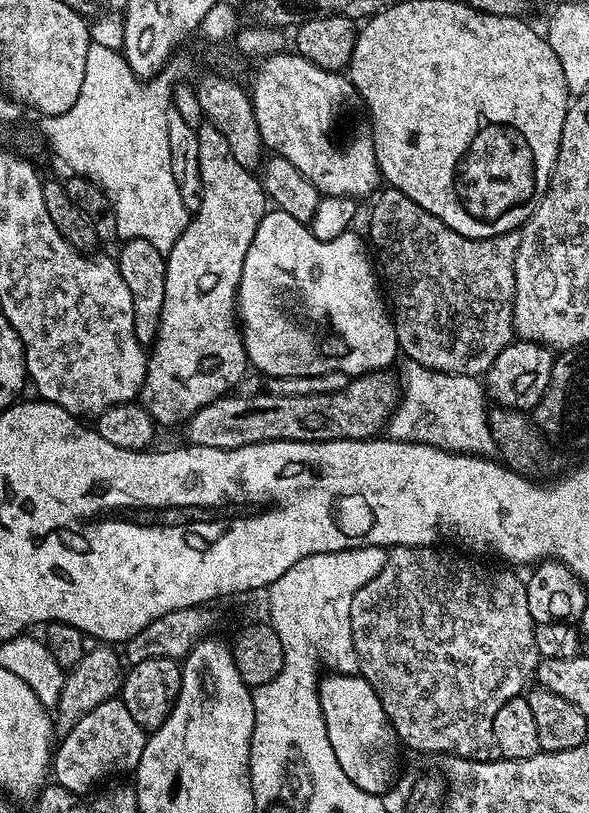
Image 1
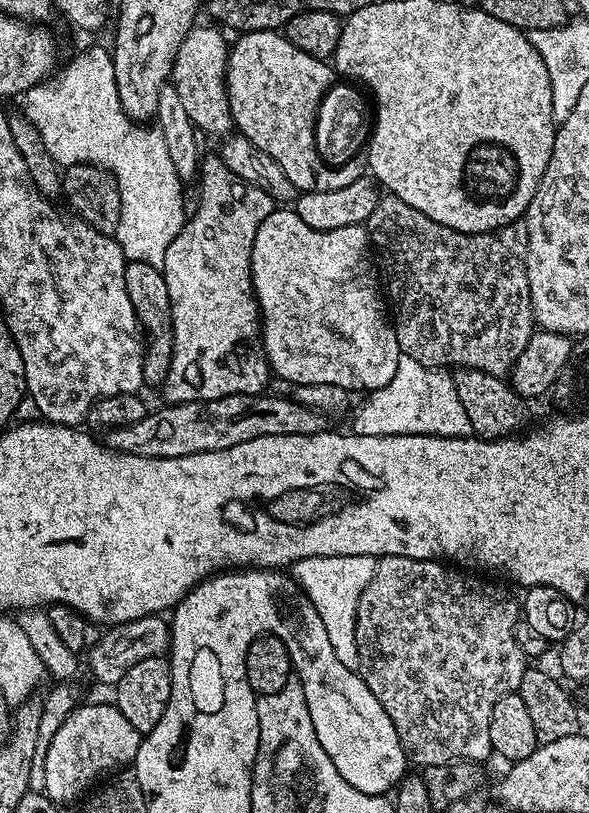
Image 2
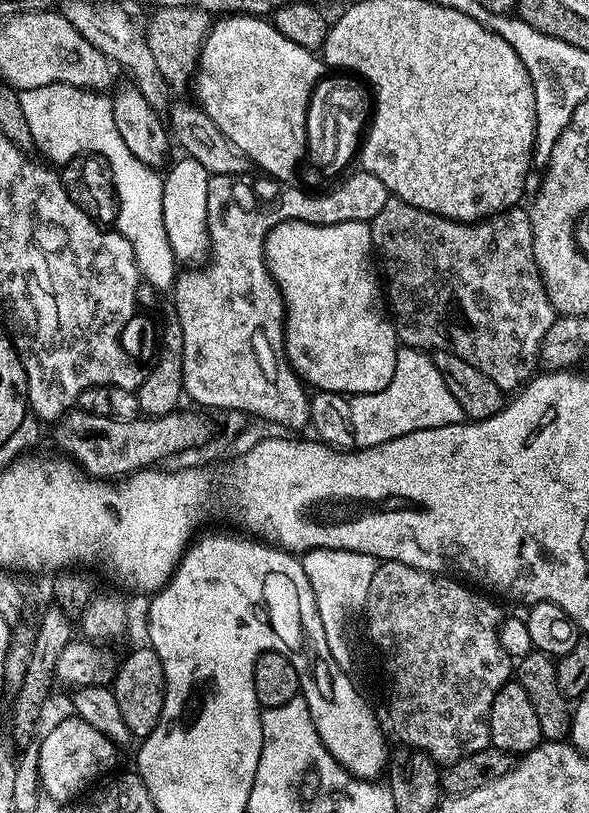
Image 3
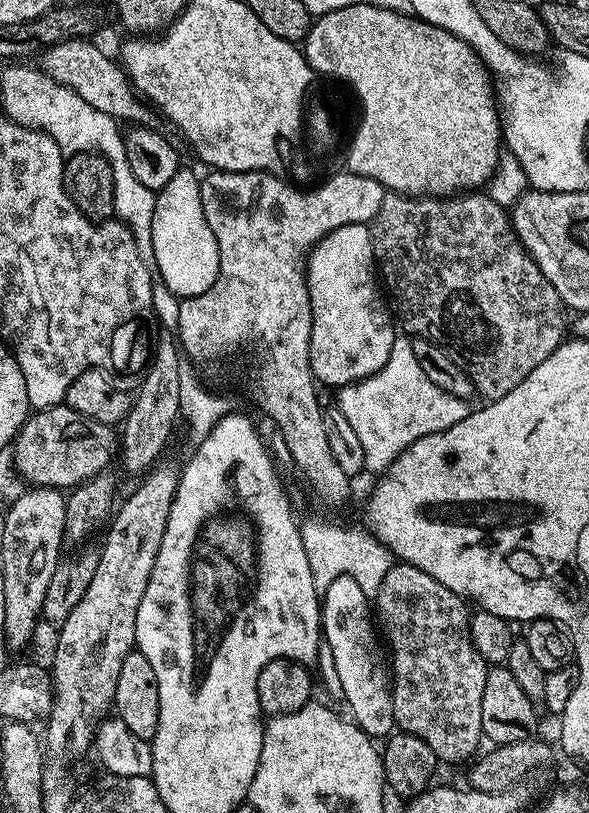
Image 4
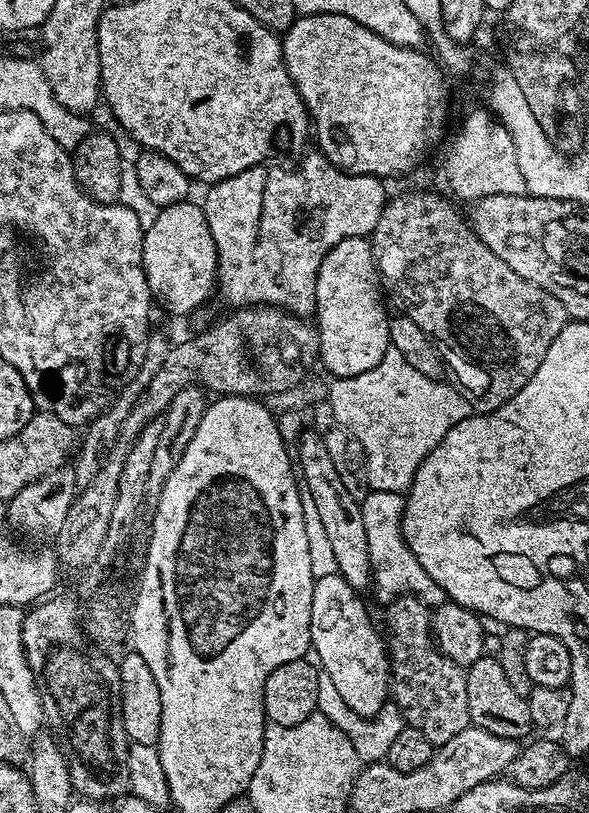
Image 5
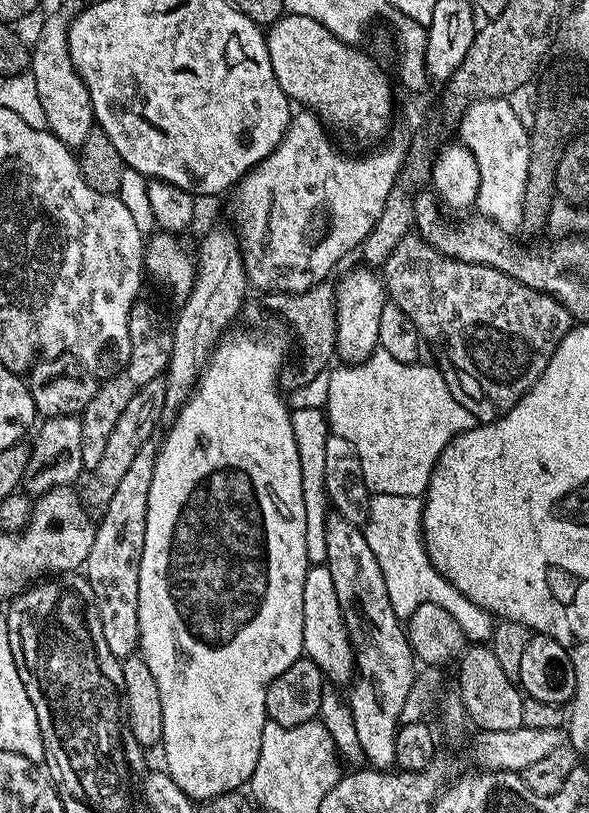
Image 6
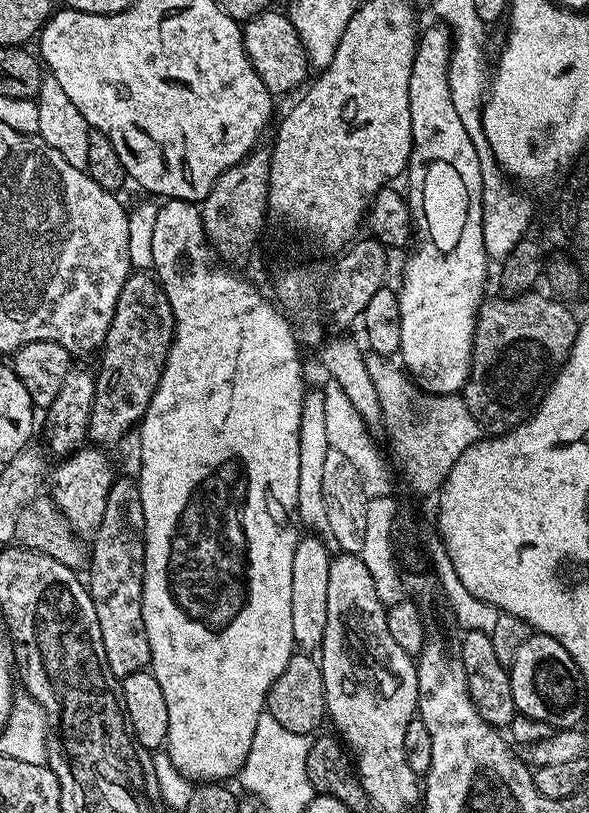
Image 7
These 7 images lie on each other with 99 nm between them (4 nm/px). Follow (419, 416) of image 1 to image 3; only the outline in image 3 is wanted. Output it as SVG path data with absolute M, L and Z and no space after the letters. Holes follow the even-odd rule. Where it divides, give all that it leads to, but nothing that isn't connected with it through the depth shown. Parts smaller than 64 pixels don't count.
M401 347L396 354L394 378L390 378L390 386L381 392L352 396L350 419L354 425L356 448L361 449L402 438L402 434L410 434L414 430L463 424L466 417L454 394L450 394L446 382L442 382L442 374L438 374L431 355L420 348Z

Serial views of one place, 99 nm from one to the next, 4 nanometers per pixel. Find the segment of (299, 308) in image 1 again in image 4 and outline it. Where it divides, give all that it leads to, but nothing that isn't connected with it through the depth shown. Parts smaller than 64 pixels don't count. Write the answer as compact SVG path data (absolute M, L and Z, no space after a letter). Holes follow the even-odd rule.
M347 224L338 226L338 230L326 234L326 238L319 240L308 253L306 275L312 307L310 366L313 376L321 385L343 386L370 378L375 372L382 370L382 366L386 366L386 358L390 358L390 350L396 341L398 328L389 305L387 308L383 298L376 296L378 269L372 249L371 227L368 224Z

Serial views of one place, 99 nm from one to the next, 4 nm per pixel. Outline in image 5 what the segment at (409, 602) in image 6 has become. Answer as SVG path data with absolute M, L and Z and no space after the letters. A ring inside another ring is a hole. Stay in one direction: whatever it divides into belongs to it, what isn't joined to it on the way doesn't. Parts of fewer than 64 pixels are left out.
M378 490L369 491L362 500L362 518L366 522L366 542L368 552L372 556L372 582L371 587L376 588L376 596L383 602L391 602L397 596L415 594L423 603L435 606L445 603L444 592L418 566L418 558L410 554L410 546L406 546L404 535L400 529L400 515L404 512L404 496L398 492Z

